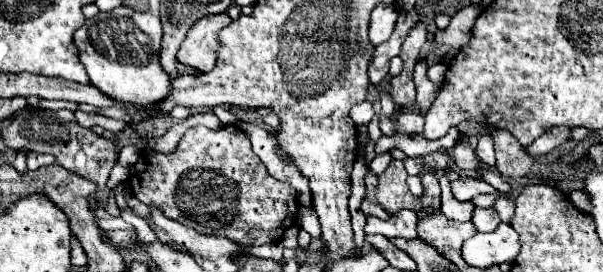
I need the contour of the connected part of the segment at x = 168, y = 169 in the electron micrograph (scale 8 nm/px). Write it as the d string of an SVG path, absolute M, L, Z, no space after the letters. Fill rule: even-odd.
M232 124L218 130L190 128L170 154L142 152L130 168L128 182L140 202L162 206L166 218L182 222L200 234L230 238L246 246L278 242L284 230L294 226L298 214L294 188L266 172L248 136Z

